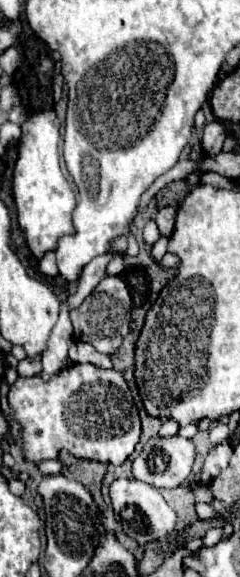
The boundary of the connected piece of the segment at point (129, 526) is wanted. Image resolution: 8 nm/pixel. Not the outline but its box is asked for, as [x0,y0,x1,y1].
[109,478,175,544]

